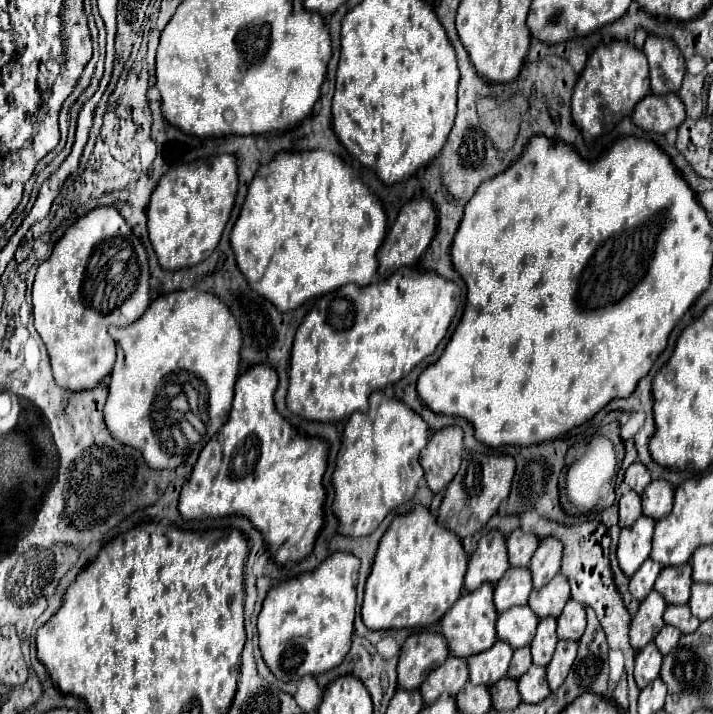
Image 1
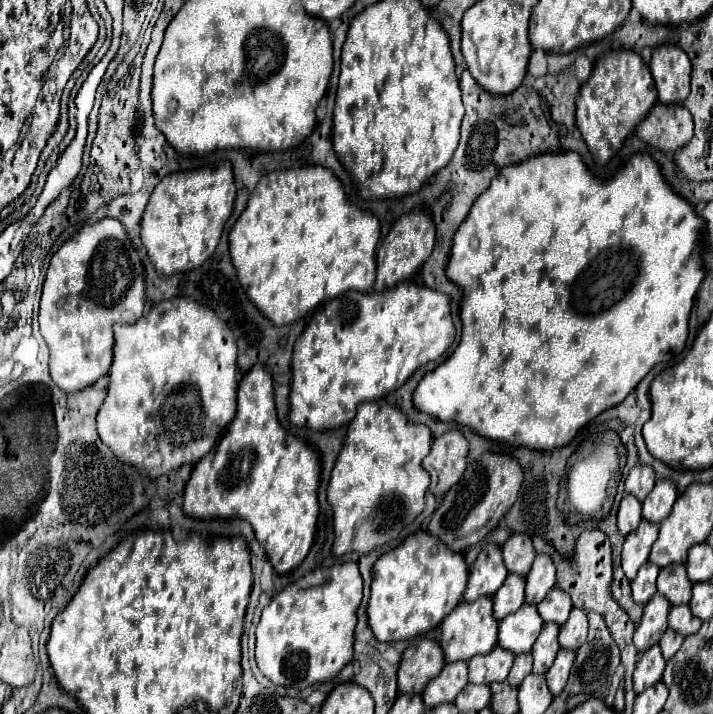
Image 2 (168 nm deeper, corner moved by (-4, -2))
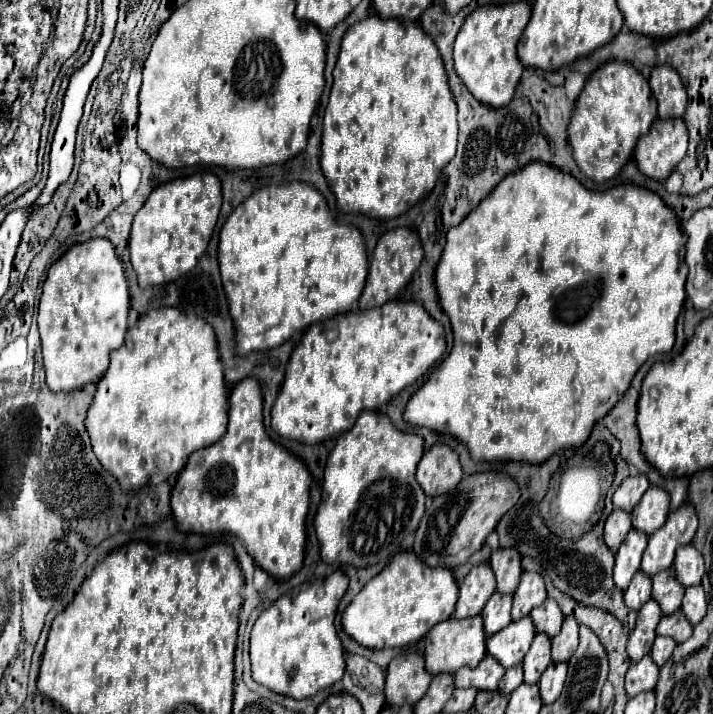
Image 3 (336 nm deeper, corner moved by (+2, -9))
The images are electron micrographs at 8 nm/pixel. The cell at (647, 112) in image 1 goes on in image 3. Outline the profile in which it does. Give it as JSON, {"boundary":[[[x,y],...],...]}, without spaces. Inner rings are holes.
{"boundary":[[[657,119],[653,129],[637,141],[635,161],[641,173],[665,181],[687,153],[687,127],[683,119]]]}

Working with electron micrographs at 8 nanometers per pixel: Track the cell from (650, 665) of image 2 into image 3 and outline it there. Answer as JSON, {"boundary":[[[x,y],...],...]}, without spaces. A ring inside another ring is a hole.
{"boundary":[[[645,655],[641,661],[631,663],[629,673],[625,675],[625,691],[629,697],[635,697],[643,691],[653,691],[659,679],[659,667],[653,663],[649,655]]]}

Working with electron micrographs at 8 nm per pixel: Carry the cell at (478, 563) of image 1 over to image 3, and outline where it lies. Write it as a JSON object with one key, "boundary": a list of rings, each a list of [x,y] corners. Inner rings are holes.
{"boundary":[[[481,563],[473,567],[471,573],[459,585],[459,601],[453,617],[467,619],[479,615],[493,593],[495,593],[495,581],[489,563]]]}

